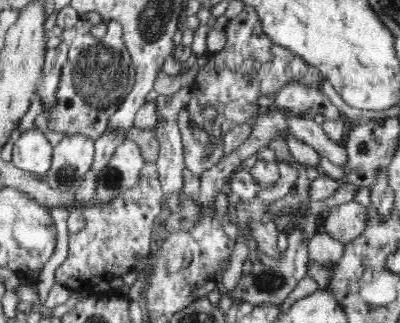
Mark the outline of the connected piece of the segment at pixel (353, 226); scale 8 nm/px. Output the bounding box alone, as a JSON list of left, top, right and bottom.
[320,200,368,244]

